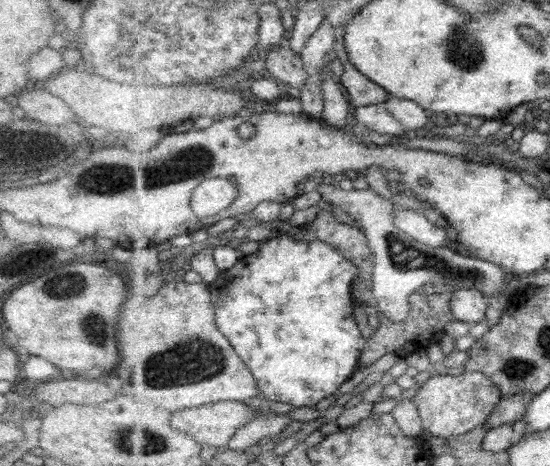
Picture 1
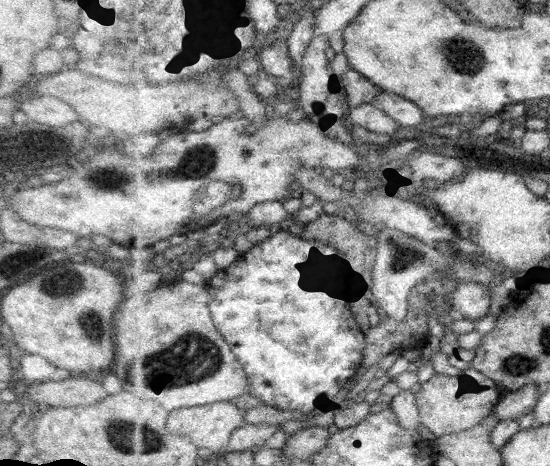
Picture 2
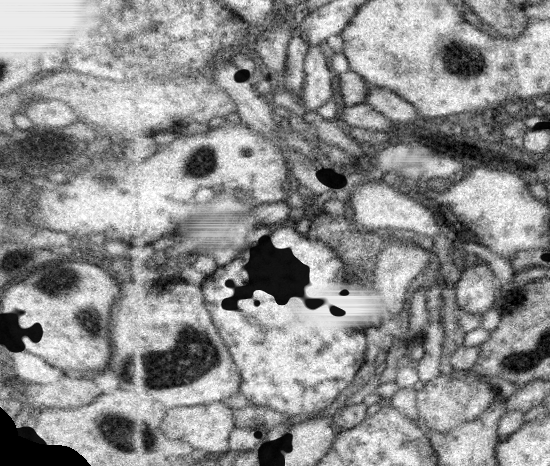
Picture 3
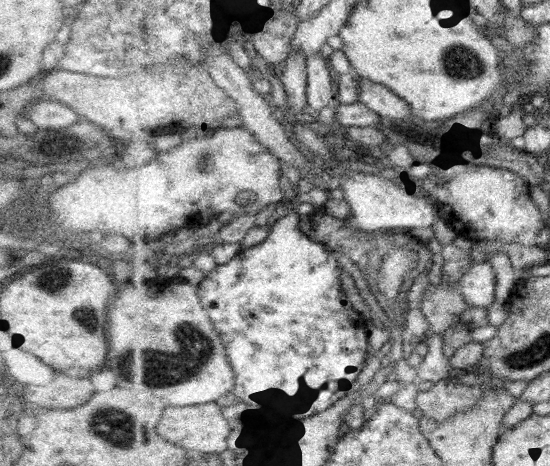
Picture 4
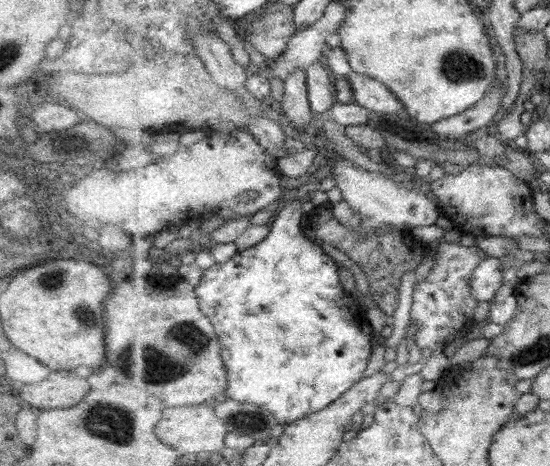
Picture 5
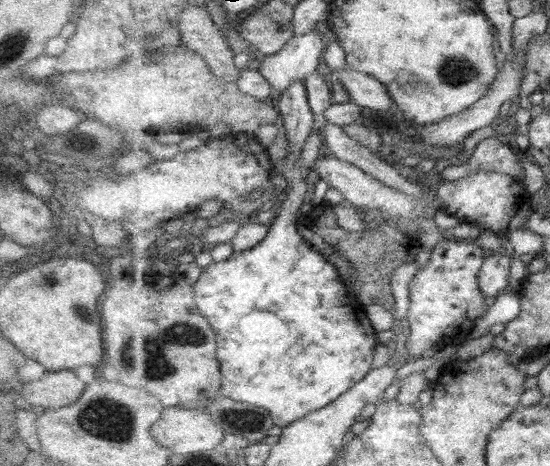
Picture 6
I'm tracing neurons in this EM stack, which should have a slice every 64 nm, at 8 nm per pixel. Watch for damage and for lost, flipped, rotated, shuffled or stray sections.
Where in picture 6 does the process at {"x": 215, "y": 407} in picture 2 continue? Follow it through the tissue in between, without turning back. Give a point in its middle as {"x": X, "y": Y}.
{"x": 183, "y": 430}

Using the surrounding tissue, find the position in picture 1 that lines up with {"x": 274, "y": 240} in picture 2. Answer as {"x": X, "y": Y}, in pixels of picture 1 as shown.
{"x": 274, "y": 240}

